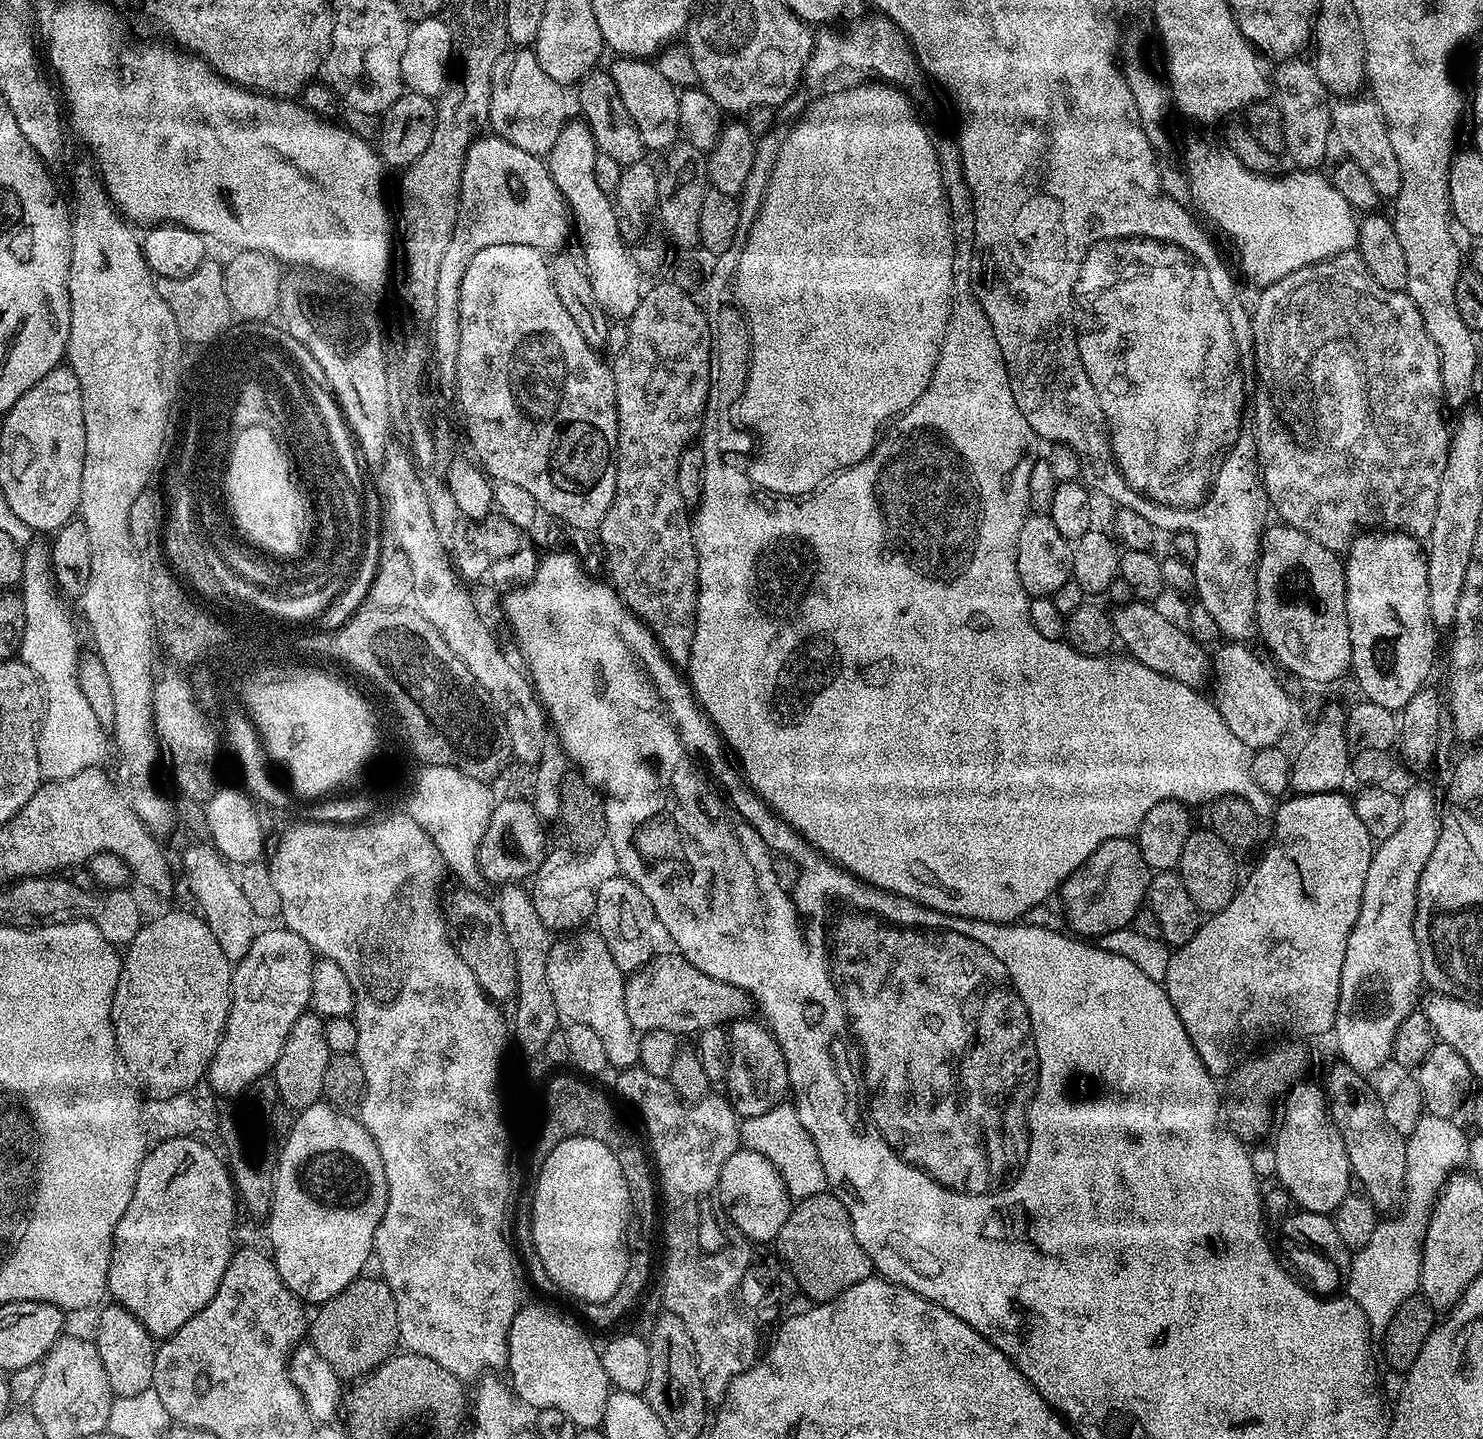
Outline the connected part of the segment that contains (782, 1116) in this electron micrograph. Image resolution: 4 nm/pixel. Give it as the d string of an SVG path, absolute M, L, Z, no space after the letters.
M795 1103L775 1104L764 1114L749 1116L739 1121L740 1138L745 1149L757 1151L768 1158L784 1180L785 1188L793 1201L805 1200L828 1188L828 1178L821 1167L820 1154L814 1138L802 1126L796 1113Z

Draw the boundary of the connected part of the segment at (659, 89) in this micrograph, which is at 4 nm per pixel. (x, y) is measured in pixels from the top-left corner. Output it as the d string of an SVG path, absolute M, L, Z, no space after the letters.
M616 58L610 65L614 78L614 86L618 86L618 94L622 94L622 103L630 110L630 118L634 118L634 126L638 126L638 134L642 138L645 149L663 153L677 143L680 131L680 92L656 69L655 63L644 58Z

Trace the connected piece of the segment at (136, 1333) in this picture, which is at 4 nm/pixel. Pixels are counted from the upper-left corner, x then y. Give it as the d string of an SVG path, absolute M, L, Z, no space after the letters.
M114 1302L109 1305L99 1309L101 1312L92 1341L98 1350L102 1366L106 1369L107 1381L113 1395L117 1398L136 1396L152 1387L156 1342L140 1320L134 1318L125 1308Z

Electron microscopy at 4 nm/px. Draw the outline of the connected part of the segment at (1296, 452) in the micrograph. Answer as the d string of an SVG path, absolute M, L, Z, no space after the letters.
M1356 250L1343 252L1341 256L1311 264L1302 270L1294 270L1294 274L1286 274L1286 278L1269 284L1259 295L1260 297L1256 300L1256 312L1254 308L1250 316L1253 342L1252 359L1254 361L1254 399L1250 404L1250 423L1256 437L1256 460L1260 463L1260 481L1264 483L1264 492L1268 496L1269 505L1274 509L1275 515L1277 512L1280 515L1277 517L1283 523L1302 530L1307 536L1314 538L1314 542L1322 542L1322 546L1326 546L1326 550L1337 554L1347 553L1348 549L1352 547L1352 541L1361 535L1362 530L1404 532L1407 536L1426 538L1434 526L1434 514L1438 510L1438 486L1442 486L1442 470L1446 470L1446 458L1450 447L1450 429L1448 430L1447 426L1444 425L1446 405L1444 403L1444 391L1442 390L1442 374L1440 373L1440 351L1438 346L1434 346L1430 334L1426 334L1426 326L1422 322L1422 314L1418 314L1418 306L1414 306L1414 302L1408 297L1407 292L1395 292L1378 286L1378 282L1374 282L1374 278L1366 270L1366 266L1362 262L1359 251Z

